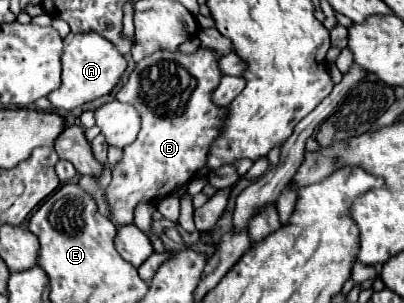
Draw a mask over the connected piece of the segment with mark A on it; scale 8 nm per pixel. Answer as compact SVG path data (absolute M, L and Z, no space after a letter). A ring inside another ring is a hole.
M69 33L63 39L61 63L63 63L61 87L47 95L49 103L55 109L75 109L75 107L81 107L83 103L89 103L97 97L107 95L119 83L127 67L125 57L97 33L83 33L83 35Z

